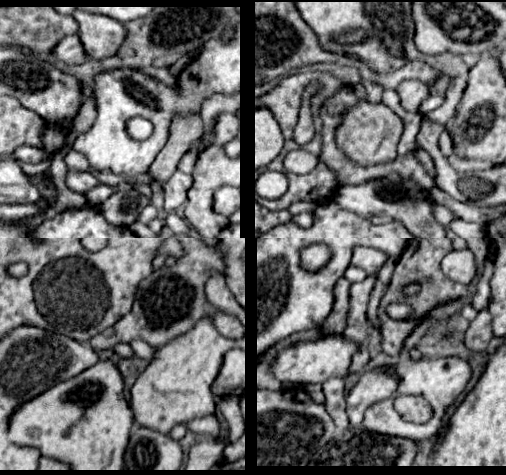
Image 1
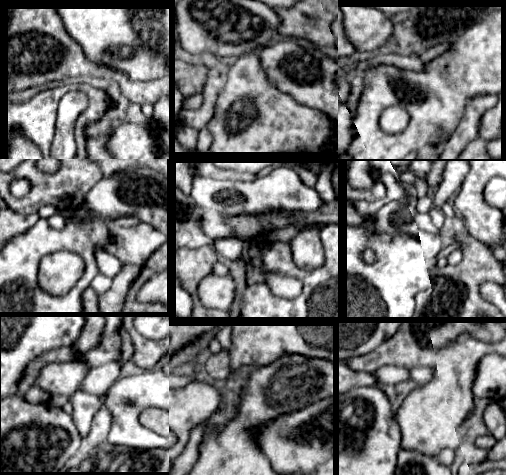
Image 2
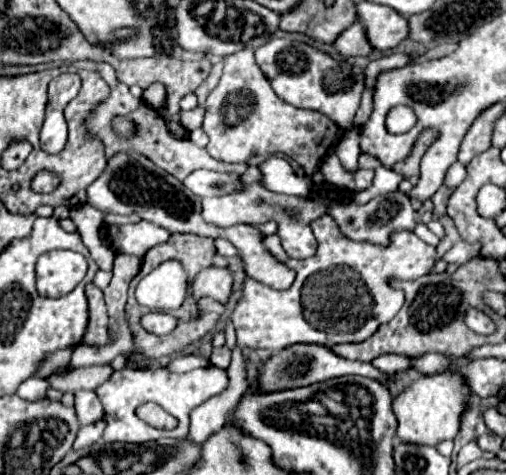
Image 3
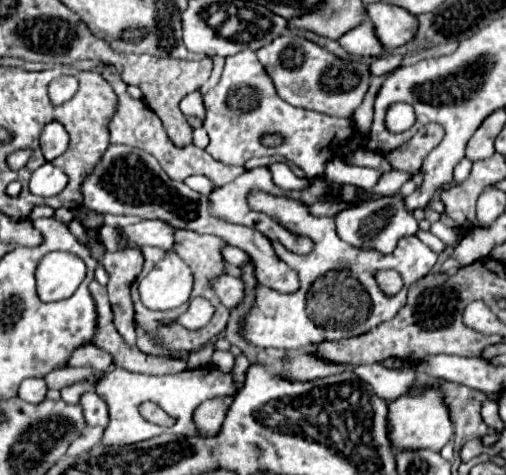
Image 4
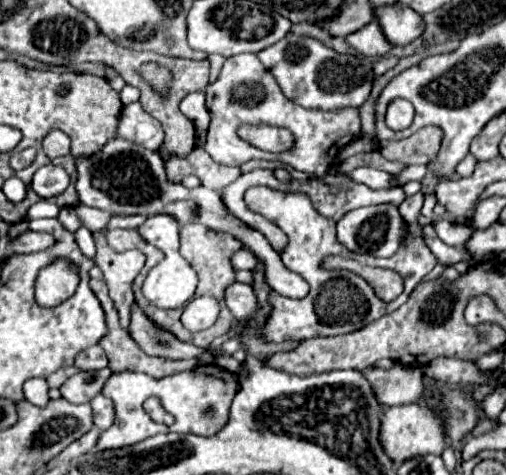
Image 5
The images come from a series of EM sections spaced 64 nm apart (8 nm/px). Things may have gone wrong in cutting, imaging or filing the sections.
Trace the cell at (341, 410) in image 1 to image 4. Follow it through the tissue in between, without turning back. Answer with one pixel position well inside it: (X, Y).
(95, 412)

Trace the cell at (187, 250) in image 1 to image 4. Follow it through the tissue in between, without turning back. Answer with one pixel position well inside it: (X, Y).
(432, 324)

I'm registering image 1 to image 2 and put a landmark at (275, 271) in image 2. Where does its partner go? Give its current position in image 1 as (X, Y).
(4, 253)

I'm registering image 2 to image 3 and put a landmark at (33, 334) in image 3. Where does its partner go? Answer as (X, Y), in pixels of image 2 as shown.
(36, 339)

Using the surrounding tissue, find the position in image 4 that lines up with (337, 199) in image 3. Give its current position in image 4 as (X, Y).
(337, 199)

